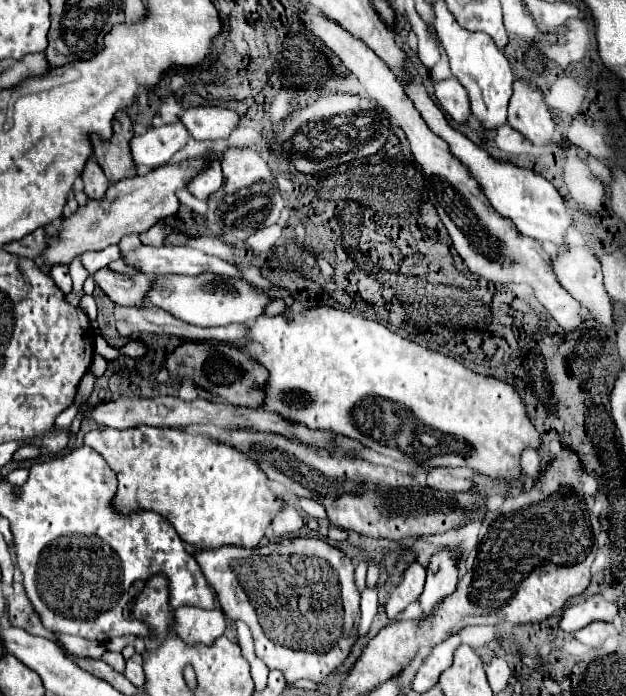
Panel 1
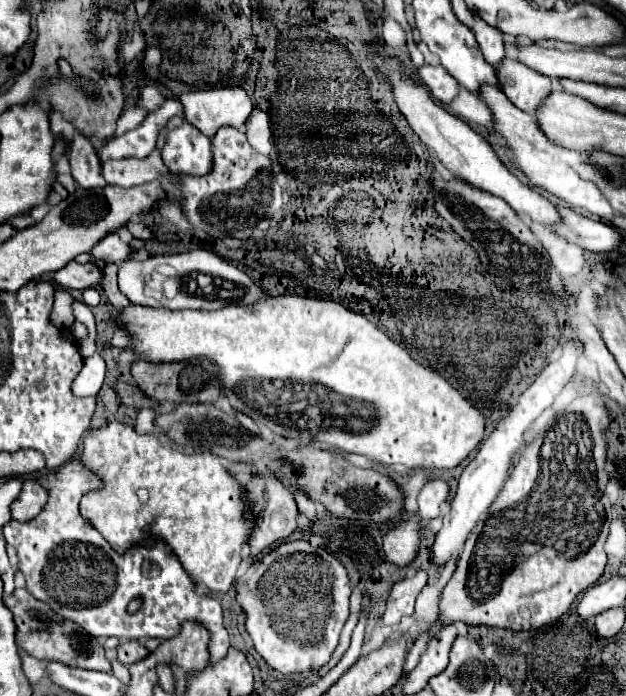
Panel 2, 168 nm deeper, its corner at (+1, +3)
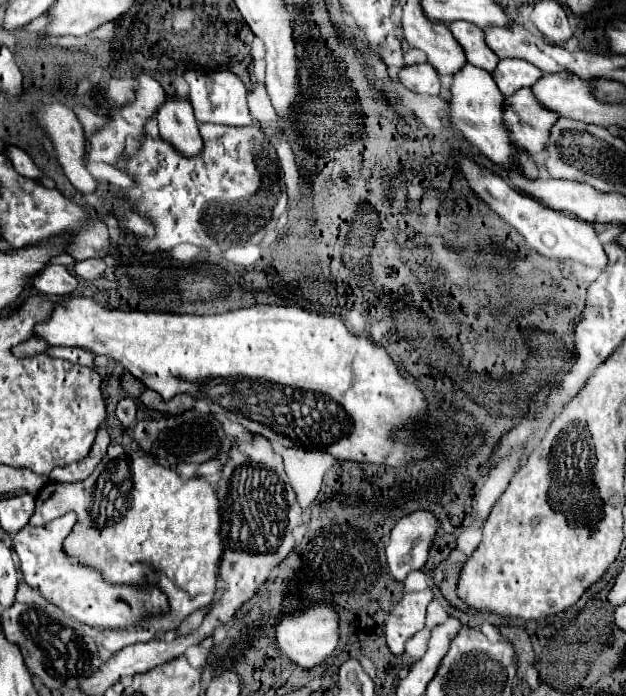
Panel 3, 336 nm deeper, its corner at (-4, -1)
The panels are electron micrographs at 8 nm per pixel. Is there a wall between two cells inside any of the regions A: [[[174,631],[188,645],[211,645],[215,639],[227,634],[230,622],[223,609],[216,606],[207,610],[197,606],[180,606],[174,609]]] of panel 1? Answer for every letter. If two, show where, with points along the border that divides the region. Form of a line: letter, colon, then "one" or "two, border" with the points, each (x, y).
A: one

